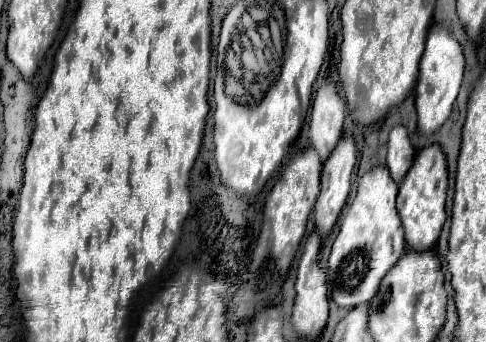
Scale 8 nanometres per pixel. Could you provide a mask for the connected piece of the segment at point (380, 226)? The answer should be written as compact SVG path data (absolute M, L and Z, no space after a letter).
M373 167L359 179L357 195L341 219L341 229L329 257L331 297L339 307L349 309L359 303L369 303L385 273L405 253L403 227L395 207L397 191L399 185L391 179L387 167Z

